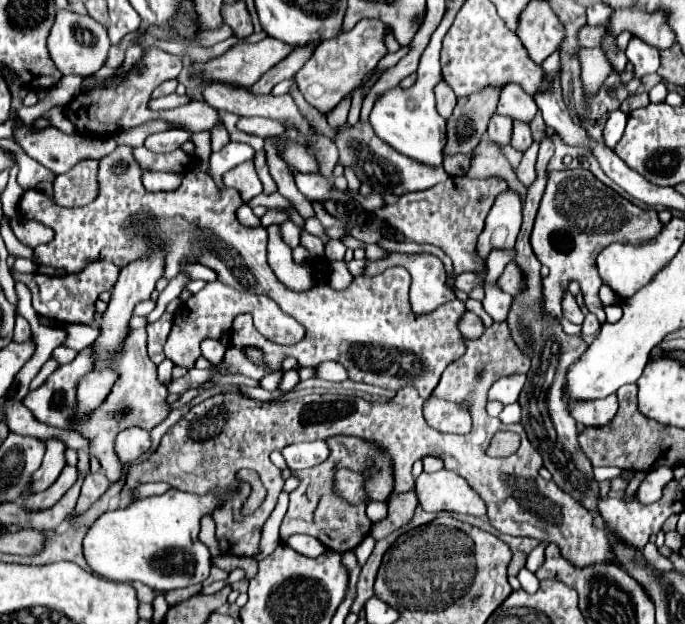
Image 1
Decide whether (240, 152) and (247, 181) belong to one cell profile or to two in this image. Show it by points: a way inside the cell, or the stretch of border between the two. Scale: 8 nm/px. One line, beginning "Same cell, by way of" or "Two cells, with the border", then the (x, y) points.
Two cells, with the border (225, 187), (223, 185), (223, 175), (227, 171), (237, 167), (238, 164), (245, 163), (245, 161), (254, 161)

